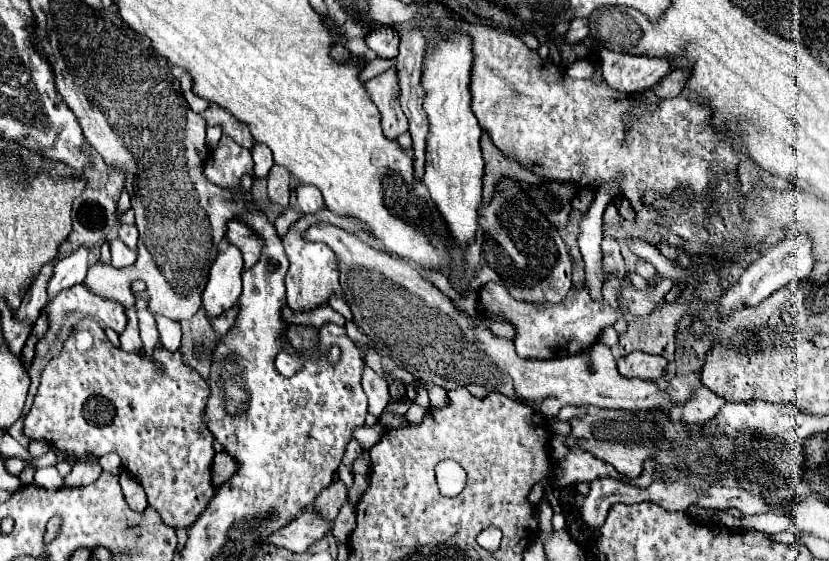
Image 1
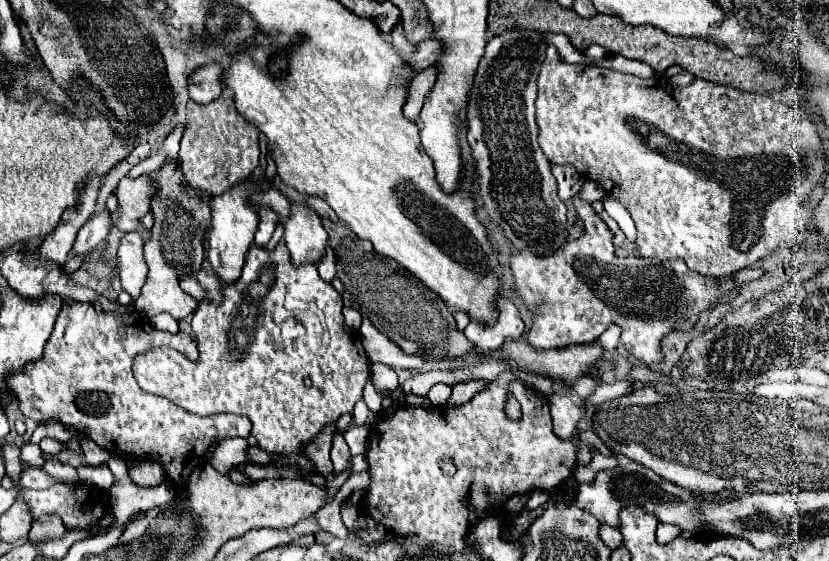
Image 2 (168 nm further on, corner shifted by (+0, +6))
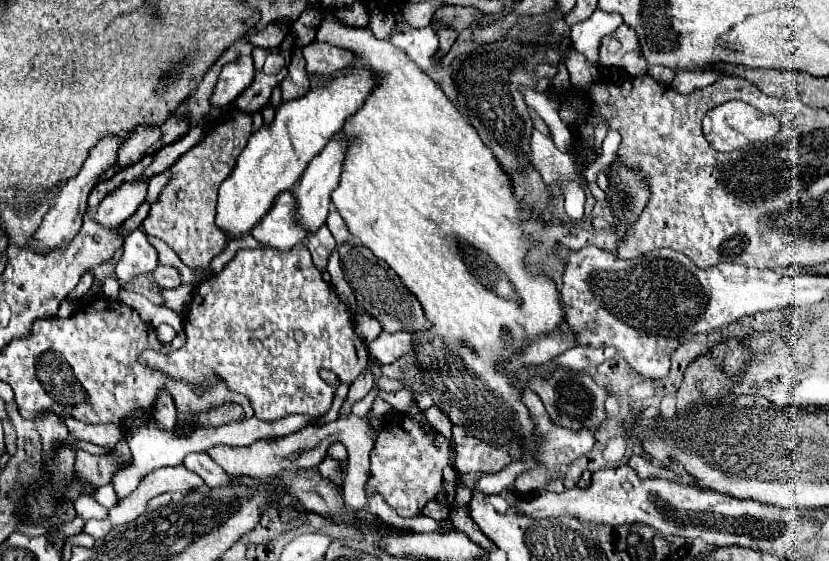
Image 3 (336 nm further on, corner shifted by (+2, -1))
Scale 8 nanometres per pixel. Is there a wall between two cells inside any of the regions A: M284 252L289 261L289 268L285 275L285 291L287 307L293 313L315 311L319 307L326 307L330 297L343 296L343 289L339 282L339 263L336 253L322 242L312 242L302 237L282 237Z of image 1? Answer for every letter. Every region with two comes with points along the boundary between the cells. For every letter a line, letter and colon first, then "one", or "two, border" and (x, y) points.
A: one

